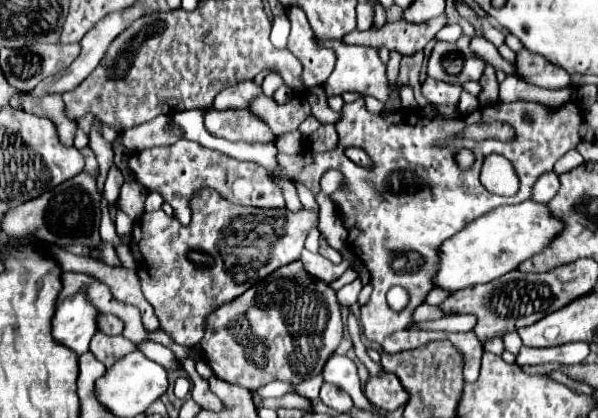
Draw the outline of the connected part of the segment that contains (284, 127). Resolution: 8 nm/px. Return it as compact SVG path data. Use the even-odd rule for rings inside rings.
M257 95L251 101L251 107L247 107L247 109L255 117L263 119L263 123L267 123L271 127L275 137L289 133L289 131L297 131L299 125L305 121L305 117L311 115L311 109L309 109L309 103L305 97L293 97L289 103L279 105L265 95Z

